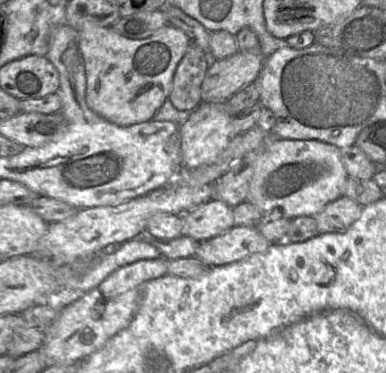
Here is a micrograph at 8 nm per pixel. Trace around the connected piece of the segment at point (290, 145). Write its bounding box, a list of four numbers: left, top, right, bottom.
[245,139,348,220]

